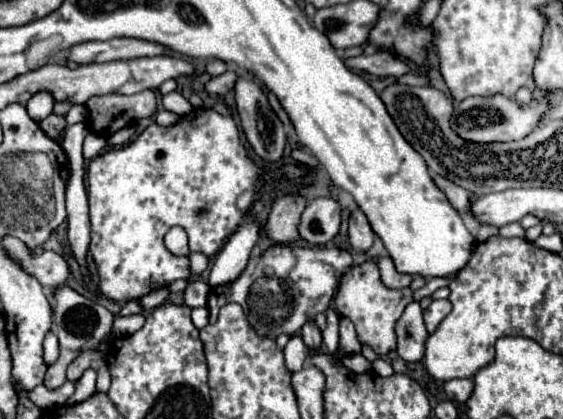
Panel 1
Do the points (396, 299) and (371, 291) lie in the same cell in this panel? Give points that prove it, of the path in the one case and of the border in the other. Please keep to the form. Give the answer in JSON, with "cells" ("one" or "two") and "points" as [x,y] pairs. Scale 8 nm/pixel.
{"cells":"one","points":[[385,295]]}

